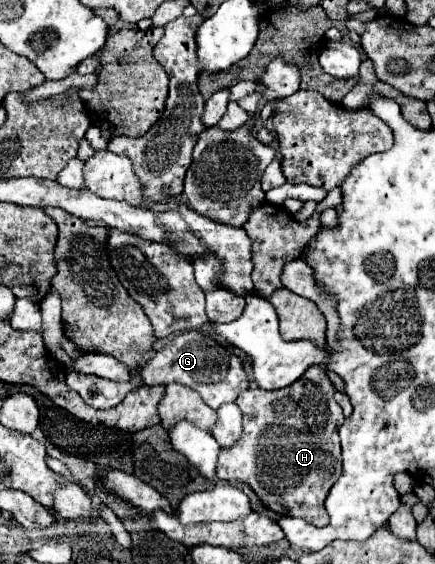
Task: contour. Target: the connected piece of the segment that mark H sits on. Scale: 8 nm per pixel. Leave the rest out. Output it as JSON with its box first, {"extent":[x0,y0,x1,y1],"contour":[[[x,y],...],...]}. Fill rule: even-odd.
{"extent":[218,365,344,527],"contour":[[[312,365],[298,381],[284,389],[264,391],[248,389],[238,399],[236,405],[242,411],[244,433],[240,441],[230,449],[220,449],[218,475],[228,481],[248,483],[250,489],[260,497],[260,501],[276,511],[278,515],[290,515],[306,519],[316,527],[328,525],[328,513],[324,509],[324,499],[330,487],[336,483],[342,471],[342,453],[338,437],[338,419],[344,419],[342,407],[334,399],[334,385],[322,367]]]}

